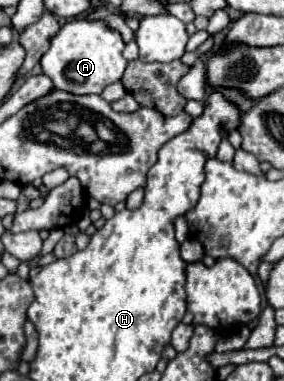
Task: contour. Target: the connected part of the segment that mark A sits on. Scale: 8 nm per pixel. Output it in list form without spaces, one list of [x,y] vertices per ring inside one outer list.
[[[77,18],[59,28],[59,32],[49,40],[49,50],[41,56],[43,74],[49,76],[55,88],[69,94],[101,94],[107,84],[119,82],[127,60],[123,58],[123,40],[121,34],[105,20]]]

